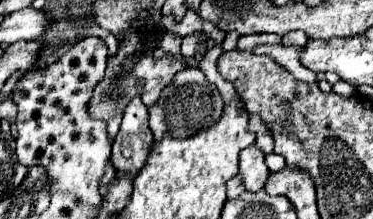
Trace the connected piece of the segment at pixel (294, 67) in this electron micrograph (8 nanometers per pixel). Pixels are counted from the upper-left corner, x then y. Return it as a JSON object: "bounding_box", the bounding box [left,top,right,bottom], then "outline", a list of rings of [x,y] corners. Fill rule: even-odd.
{"bounding_box":[254,44,316,82],"outline":[[[274,44],[274,46],[256,46],[254,54],[266,54],[272,56],[278,64],[282,64],[294,78],[302,80],[302,82],[316,82],[316,74],[306,70],[298,60],[302,54],[304,46],[282,46],[282,44]]]}

